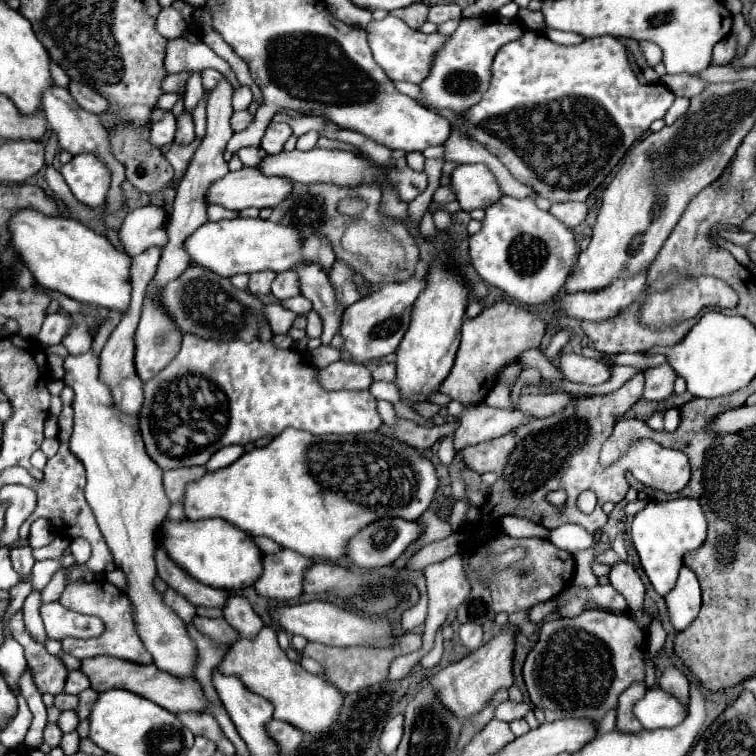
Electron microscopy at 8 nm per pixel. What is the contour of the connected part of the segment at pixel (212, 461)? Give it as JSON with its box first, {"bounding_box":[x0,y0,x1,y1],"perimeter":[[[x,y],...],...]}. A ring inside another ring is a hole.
{"bounding_box":[207,446,245,470],"perimeter":[[[225,446],[225,448],[217,450],[217,452],[209,458],[209,462],[207,462],[207,470],[223,468],[223,466],[227,466],[229,462],[235,462],[243,452],[245,452],[243,446]]]}

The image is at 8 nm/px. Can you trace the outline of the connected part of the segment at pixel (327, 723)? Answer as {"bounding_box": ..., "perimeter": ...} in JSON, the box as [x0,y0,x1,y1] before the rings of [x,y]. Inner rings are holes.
{"bounding_box":[217,626,343,734],"perimeter":[[[263,626],[255,640],[241,638],[235,644],[231,644],[217,670],[221,674],[237,676],[245,688],[263,696],[275,706],[273,718],[289,722],[303,732],[311,734],[327,732],[335,724],[343,704],[343,696],[333,684],[329,684],[317,674],[309,674],[299,662],[287,658],[287,654],[279,648],[277,632],[271,626]]]}

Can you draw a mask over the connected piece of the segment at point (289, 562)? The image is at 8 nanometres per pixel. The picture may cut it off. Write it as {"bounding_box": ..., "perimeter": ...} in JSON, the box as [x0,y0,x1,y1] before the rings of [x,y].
{"bounding_box":[255,550,313,600],"perimeter":[[[281,550],[263,558],[263,576],[255,582],[255,588],[265,598],[291,600],[301,596],[303,578],[313,558],[301,556],[293,550]]]}

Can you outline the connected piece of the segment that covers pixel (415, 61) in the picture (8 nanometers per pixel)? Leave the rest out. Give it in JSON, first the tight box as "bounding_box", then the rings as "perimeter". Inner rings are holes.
{"bounding_box":[365,14,445,84],"perimeter":[[[387,14],[383,20],[371,20],[365,28],[369,34],[369,46],[373,52],[375,62],[385,70],[385,74],[391,80],[405,80],[413,84],[421,84],[429,70],[433,54],[445,44],[445,36],[441,34],[423,34],[419,30],[411,30],[403,20],[395,18],[393,14]]]}

